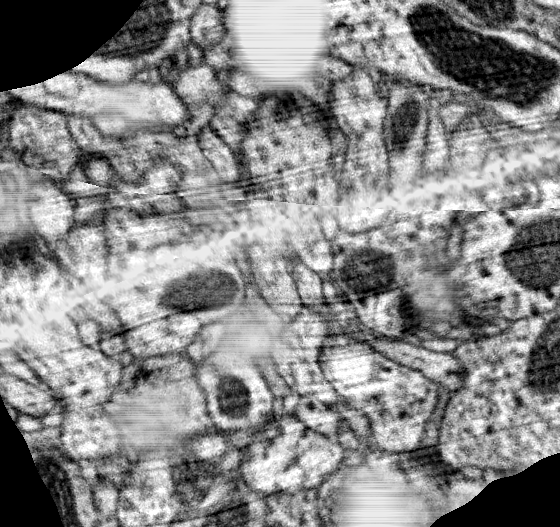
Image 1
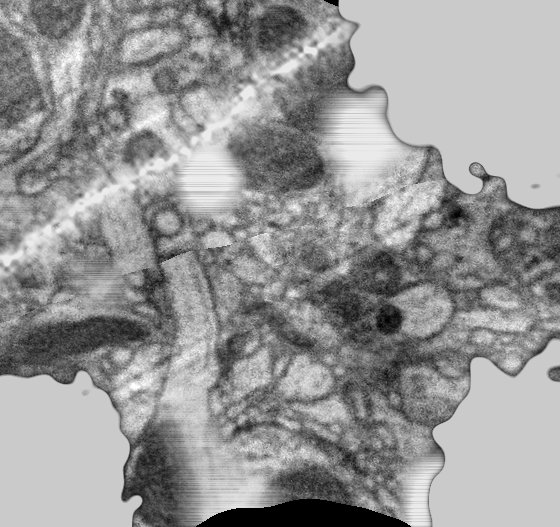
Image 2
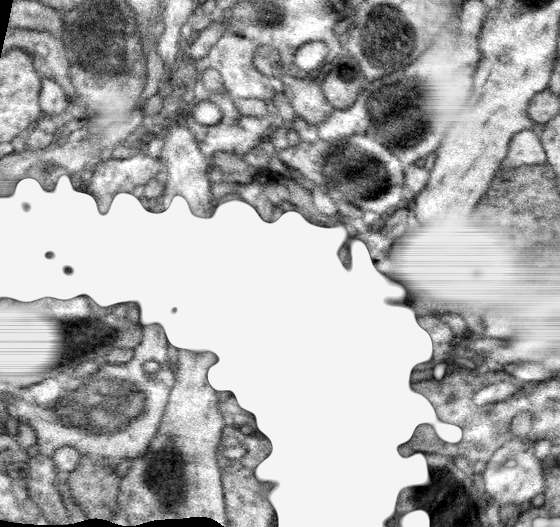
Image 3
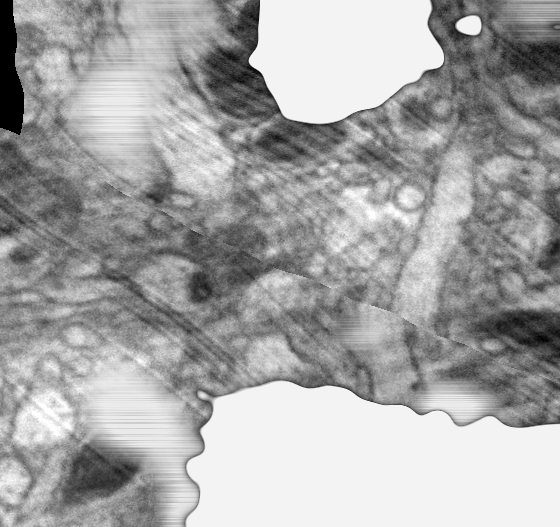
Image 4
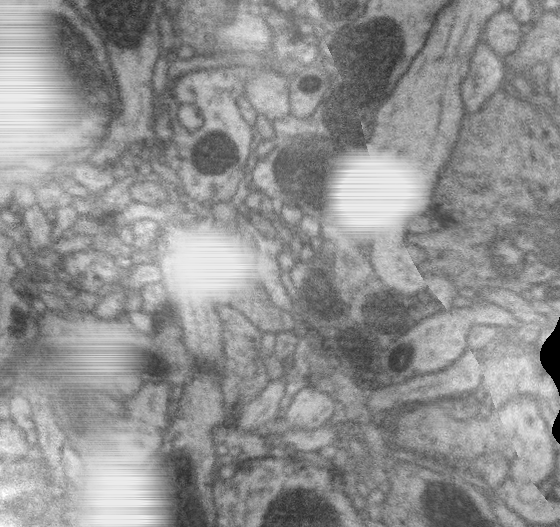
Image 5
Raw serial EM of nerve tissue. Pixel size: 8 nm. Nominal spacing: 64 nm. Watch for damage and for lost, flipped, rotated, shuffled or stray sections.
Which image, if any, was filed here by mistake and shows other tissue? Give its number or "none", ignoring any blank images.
1

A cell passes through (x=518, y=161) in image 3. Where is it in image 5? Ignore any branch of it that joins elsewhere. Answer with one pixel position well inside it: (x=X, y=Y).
(x=487, y=72)

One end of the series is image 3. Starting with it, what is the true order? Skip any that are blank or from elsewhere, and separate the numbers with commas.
3, 4, 2, 5

